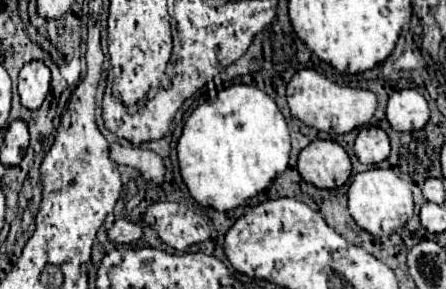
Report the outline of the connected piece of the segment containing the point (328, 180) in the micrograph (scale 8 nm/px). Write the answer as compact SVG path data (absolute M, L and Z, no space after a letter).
M313 140L297 160L301 178L317 188L337 188L349 180L351 160L345 148L333 140Z

